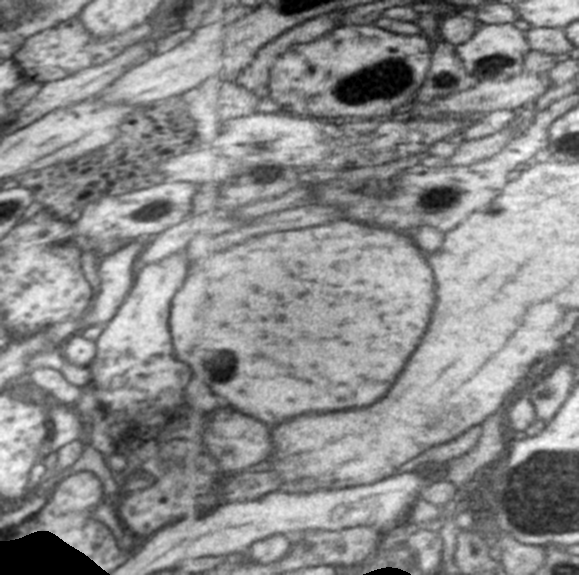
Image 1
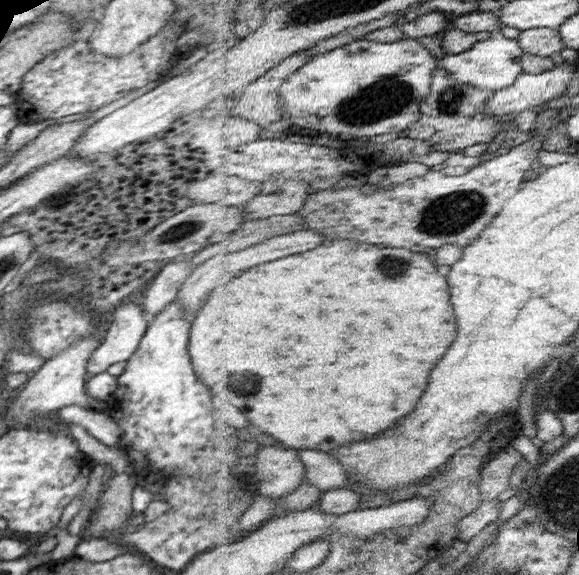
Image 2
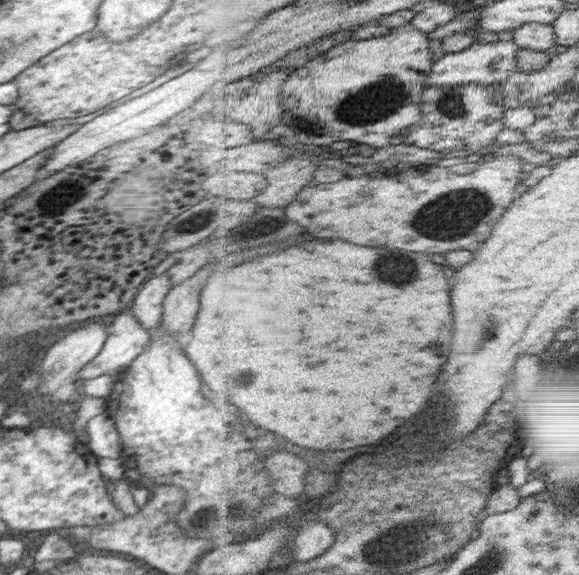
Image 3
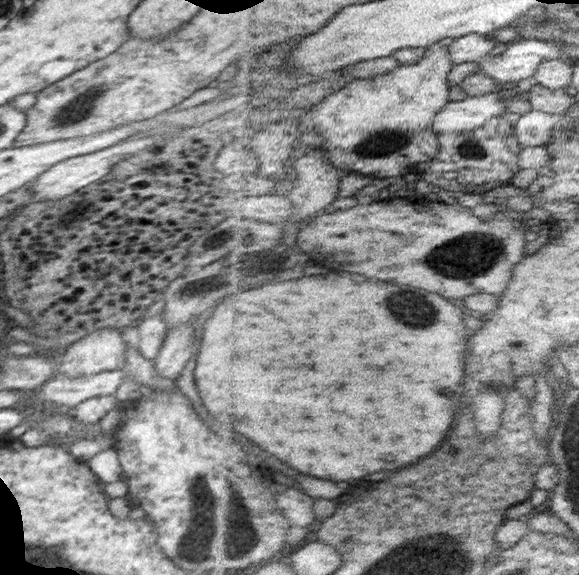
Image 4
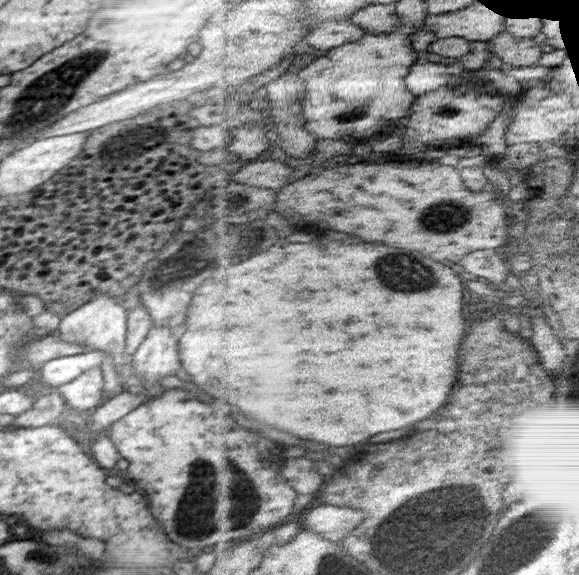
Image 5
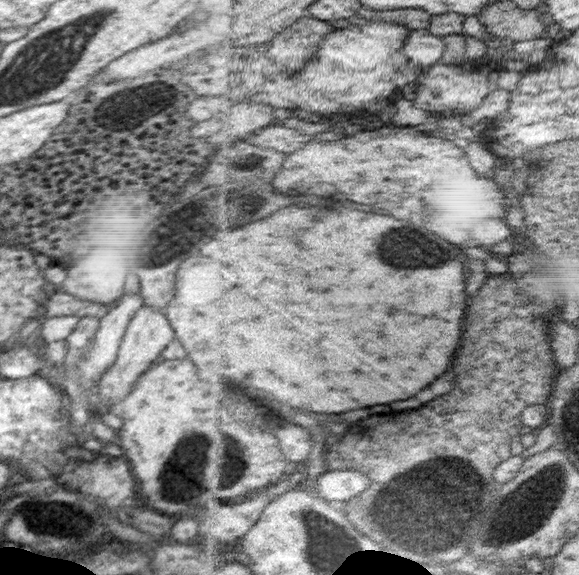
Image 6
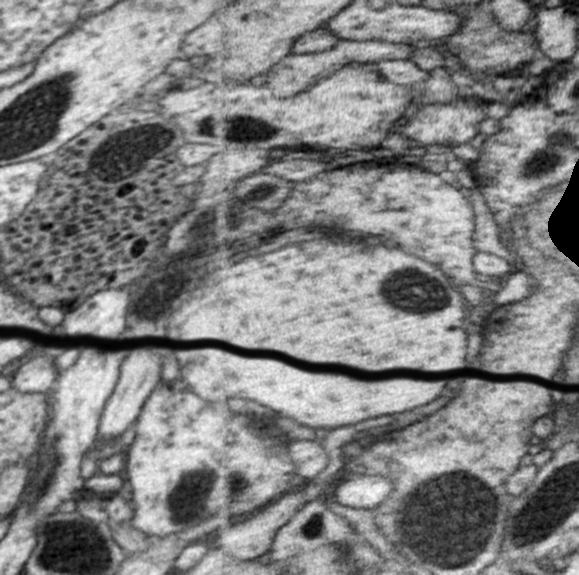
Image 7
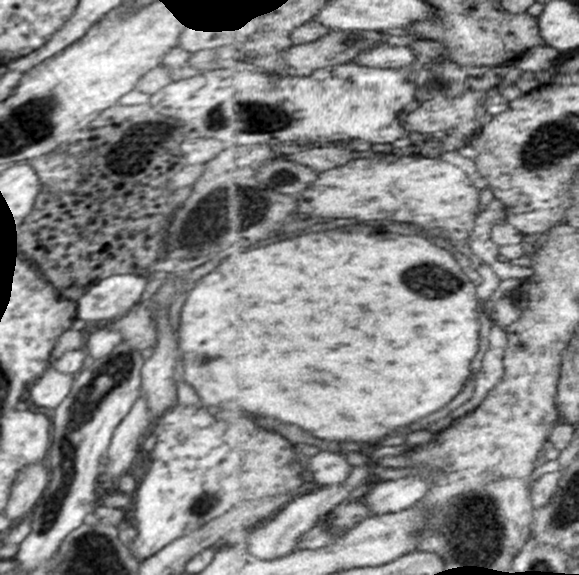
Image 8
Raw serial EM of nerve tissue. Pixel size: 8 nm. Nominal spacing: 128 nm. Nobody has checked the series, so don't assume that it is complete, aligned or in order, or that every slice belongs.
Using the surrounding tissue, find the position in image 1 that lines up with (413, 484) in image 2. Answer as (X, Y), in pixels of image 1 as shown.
(384, 468)

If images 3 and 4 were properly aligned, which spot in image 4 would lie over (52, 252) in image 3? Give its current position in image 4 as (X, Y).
(65, 269)

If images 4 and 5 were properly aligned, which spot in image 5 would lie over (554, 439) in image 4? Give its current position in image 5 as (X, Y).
(550, 393)

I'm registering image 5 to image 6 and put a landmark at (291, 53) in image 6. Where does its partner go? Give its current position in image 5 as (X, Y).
(285, 84)

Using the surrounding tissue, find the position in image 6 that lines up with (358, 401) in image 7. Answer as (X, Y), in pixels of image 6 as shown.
(351, 390)

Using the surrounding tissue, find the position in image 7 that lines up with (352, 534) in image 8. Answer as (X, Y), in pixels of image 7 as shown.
(335, 524)

